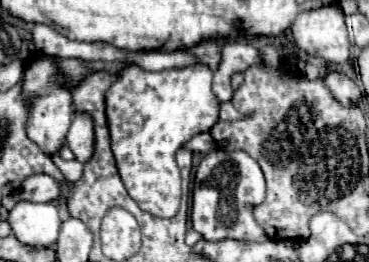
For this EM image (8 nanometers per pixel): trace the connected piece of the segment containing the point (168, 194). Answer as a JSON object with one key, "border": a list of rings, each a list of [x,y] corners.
{"border":[[[125,63],[123,71],[105,93],[105,115],[109,123],[111,149],[117,161],[121,181],[131,199],[157,217],[173,217],[181,201],[181,175],[175,161],[177,149],[181,149],[193,135],[209,131],[219,119],[219,101],[211,91],[211,69],[205,65],[189,65],[165,71],[145,71],[135,63]]]}

